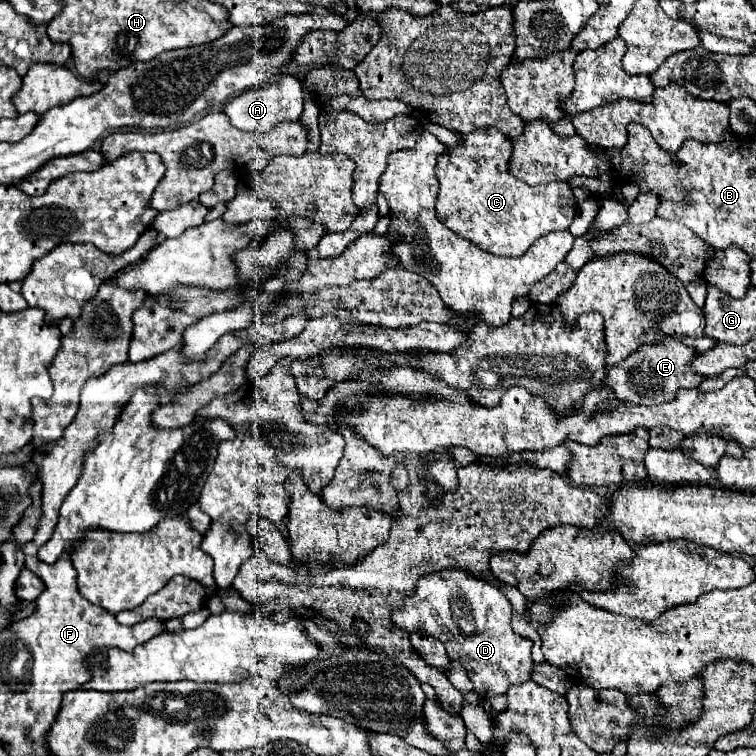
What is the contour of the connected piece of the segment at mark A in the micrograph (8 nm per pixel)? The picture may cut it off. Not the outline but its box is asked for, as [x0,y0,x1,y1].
[228,76,304,134]

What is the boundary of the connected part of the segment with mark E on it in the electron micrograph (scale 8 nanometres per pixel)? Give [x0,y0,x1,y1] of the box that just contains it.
[606,336,704,406]

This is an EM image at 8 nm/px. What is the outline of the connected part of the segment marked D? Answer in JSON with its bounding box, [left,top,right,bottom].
[390,568,534,700]

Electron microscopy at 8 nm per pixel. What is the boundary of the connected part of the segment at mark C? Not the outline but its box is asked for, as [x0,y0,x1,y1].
[436,128,576,256]

